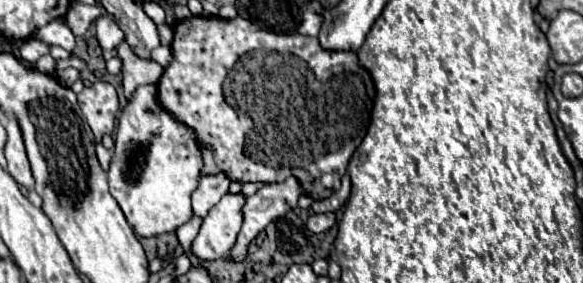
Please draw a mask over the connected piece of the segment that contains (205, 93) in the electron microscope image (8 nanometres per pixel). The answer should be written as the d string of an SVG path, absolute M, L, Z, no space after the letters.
M189 17L185 21L175 23L175 37L173 37L173 61L171 65L165 69L163 77L159 79L159 101L165 109L169 109L169 113L173 113L181 123L189 125L203 141L203 157L205 157L205 169L201 171L201 175L209 175L209 173L219 173L221 169L225 169L229 173L229 177L233 177L233 181L263 181L263 183L275 183L281 181L289 175L297 175L299 169L305 169L305 163L315 163L319 167L319 171L323 173L335 173L335 175L345 175L347 173L347 165L351 155L357 151L357 147L361 145L367 127L369 127L369 119L371 119L371 111L373 111L373 103L375 103L375 85L371 79L371 73L359 63L359 57L355 51L327 51L319 45L317 37L305 37L305 35L275 35L267 29L263 29L261 23L253 23L247 21L243 17L235 17L235 19L221 19L221 17Z

